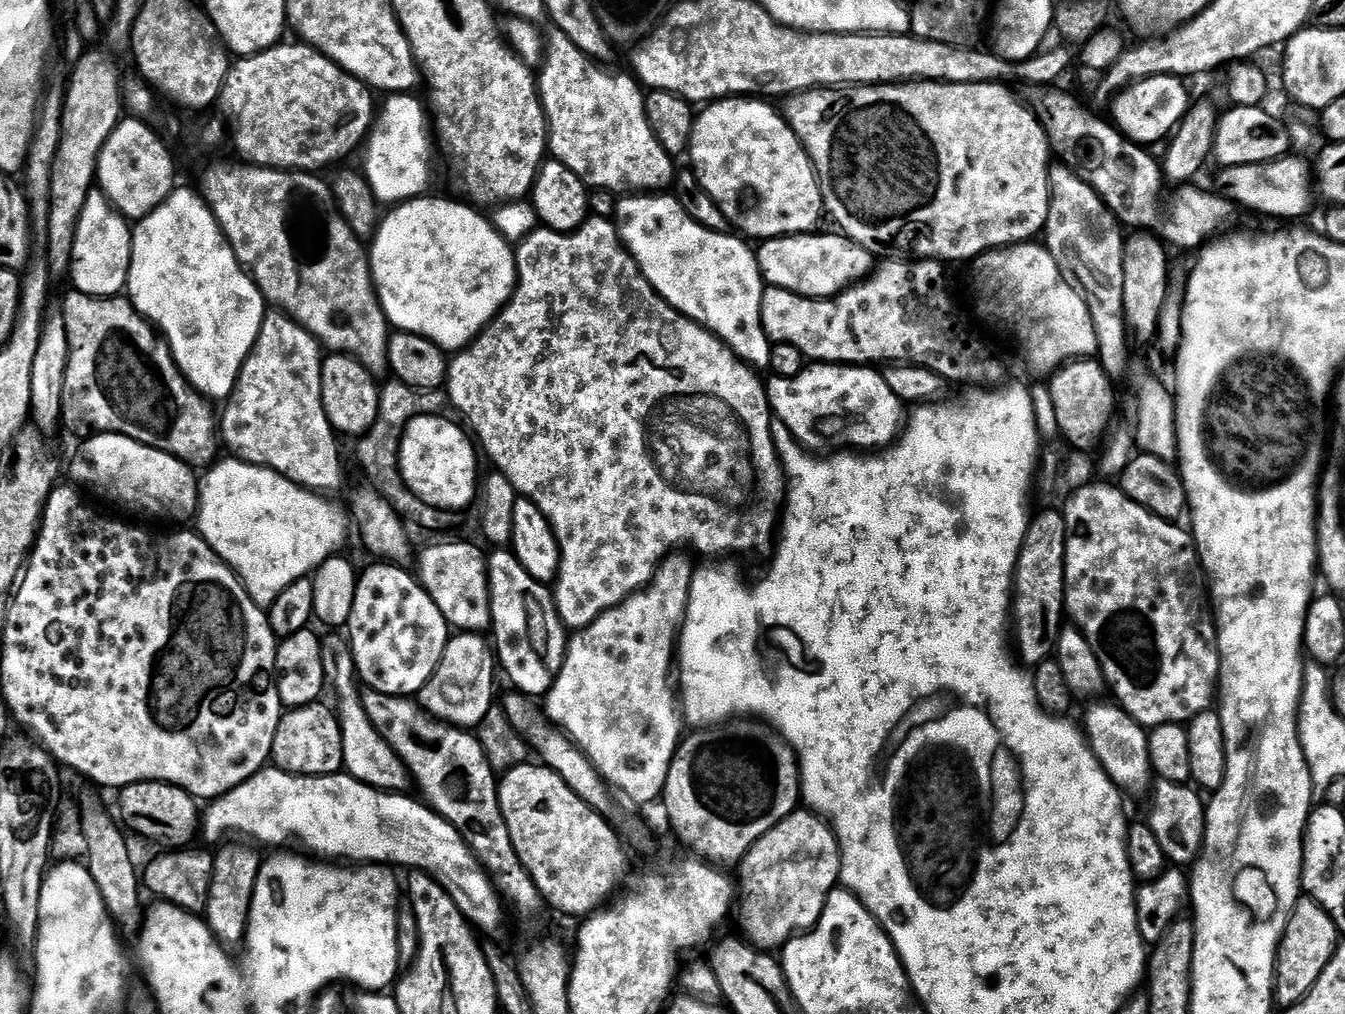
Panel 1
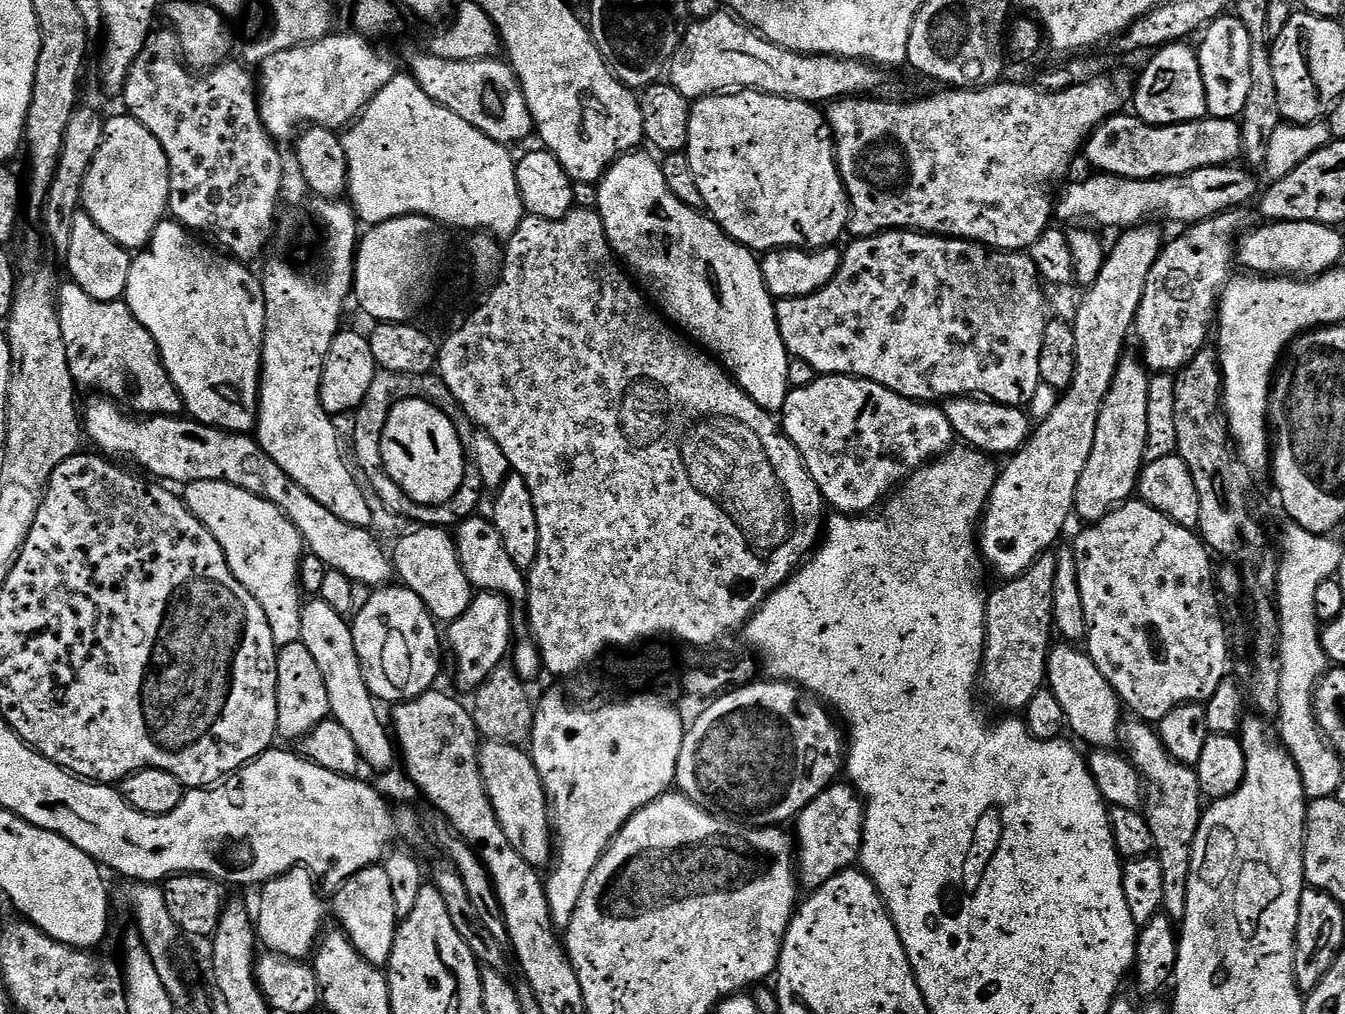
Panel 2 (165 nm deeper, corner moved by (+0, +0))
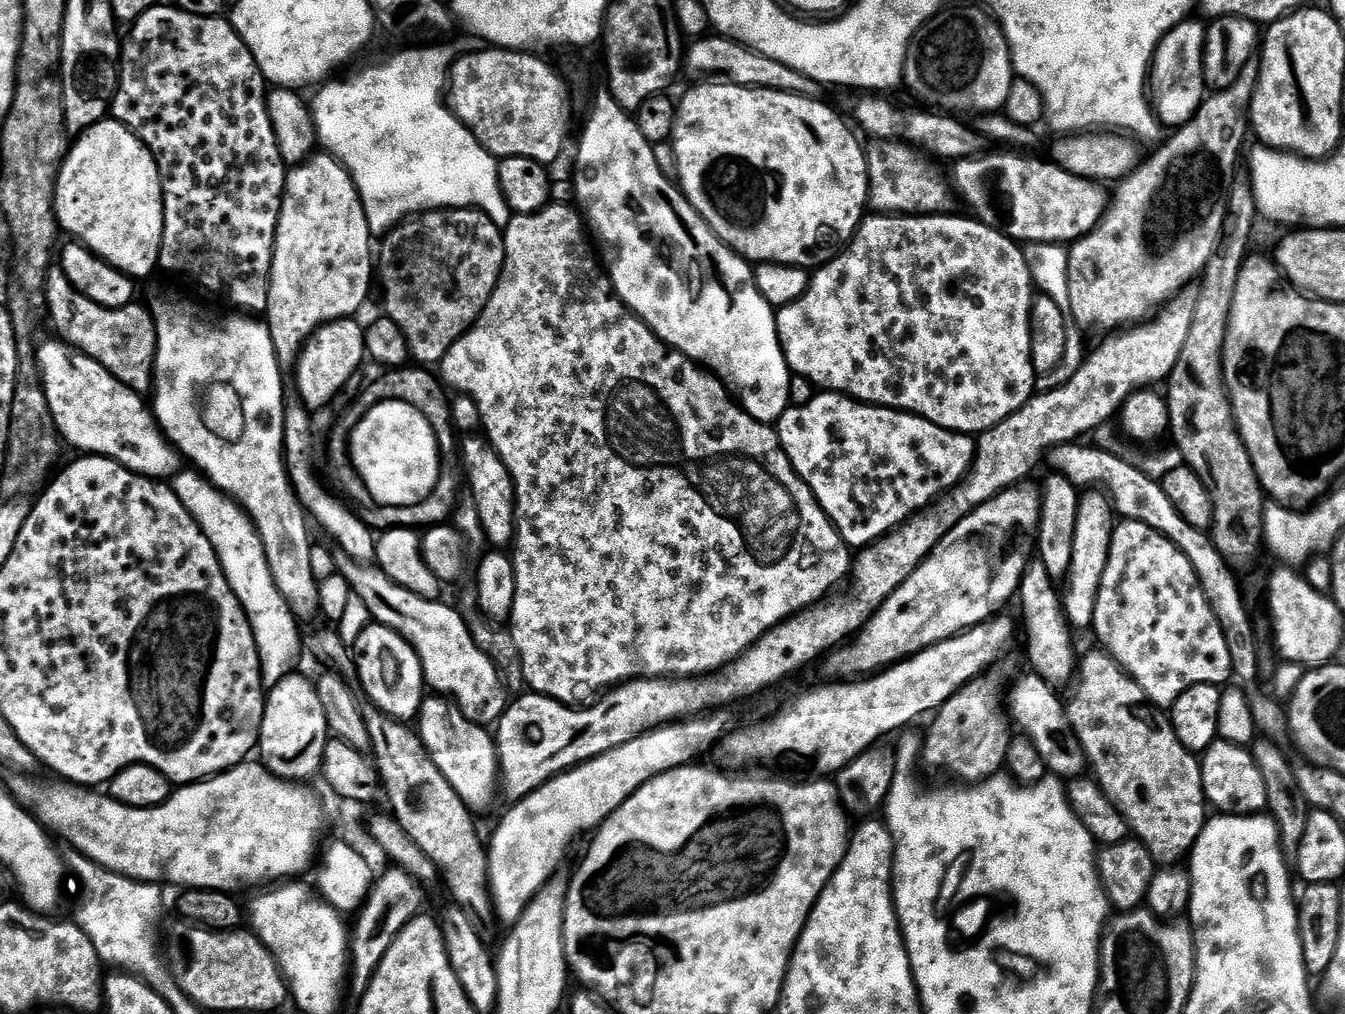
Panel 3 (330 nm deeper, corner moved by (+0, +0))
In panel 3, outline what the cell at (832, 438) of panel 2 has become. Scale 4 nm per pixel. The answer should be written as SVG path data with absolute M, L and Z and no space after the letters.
M827 390L816 394L804 405L789 406L780 415L778 431L780 445L794 470L810 486L816 501L852 550L873 544L879 536L897 528L949 491L967 475L976 456L976 440L967 432L948 430L915 412L865 404Z

